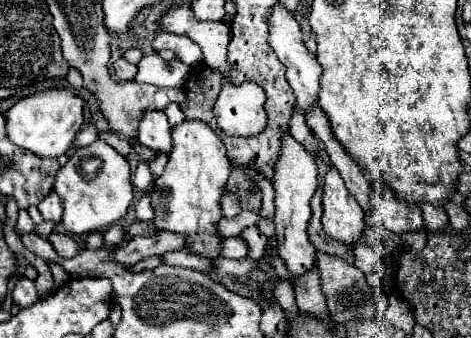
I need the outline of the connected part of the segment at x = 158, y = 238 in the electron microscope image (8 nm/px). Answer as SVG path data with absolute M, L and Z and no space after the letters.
M158 231L153 235L139 235L133 237L125 247L117 247L111 257L115 263L121 263L123 267L131 267L139 263L145 257L151 255L163 255L167 251L185 251L185 238L171 231Z

